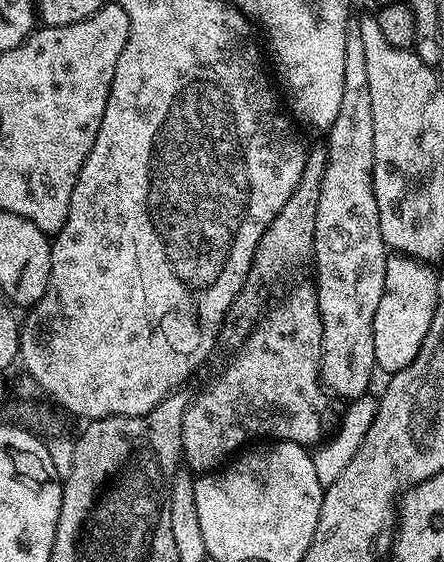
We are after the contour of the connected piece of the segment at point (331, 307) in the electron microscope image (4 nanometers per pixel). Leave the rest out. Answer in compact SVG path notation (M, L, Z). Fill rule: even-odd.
M356 24L345 31L343 101L327 138L327 172L319 190L311 259L312 269L317 269L315 289L323 320L321 381L326 391L352 400L370 393L369 381L377 370L373 321L375 308L383 300L387 268L387 247L379 228L379 204L373 187L375 123L371 116L371 88L367 84L363 40Z

